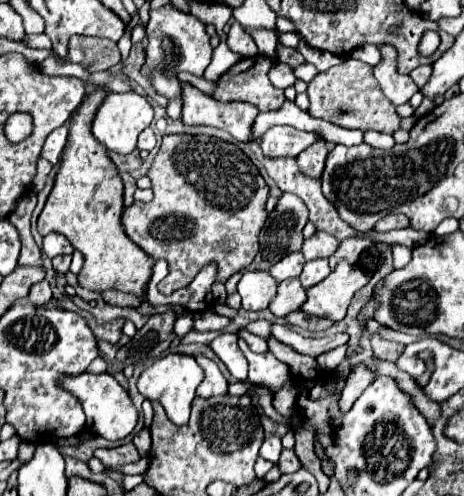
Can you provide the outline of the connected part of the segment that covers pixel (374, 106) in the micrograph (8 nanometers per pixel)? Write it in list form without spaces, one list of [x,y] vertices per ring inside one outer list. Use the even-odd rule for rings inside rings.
[[[346,58],[342,64],[332,66],[330,70],[318,74],[308,84],[308,96],[310,96],[310,114],[314,118],[328,120],[342,128],[354,128],[362,132],[376,130],[384,134],[394,134],[400,128],[400,116],[396,114],[396,106],[382,94],[372,74],[372,66],[360,60]]]

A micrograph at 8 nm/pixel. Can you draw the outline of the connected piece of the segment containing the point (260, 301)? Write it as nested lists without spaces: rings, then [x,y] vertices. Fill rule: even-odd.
[[[244,272],[238,282],[244,310],[266,310],[276,296],[276,280],[268,272]]]

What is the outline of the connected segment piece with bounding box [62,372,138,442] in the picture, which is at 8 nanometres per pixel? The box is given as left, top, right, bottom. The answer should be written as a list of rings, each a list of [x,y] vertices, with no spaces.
[[[80,374],[76,378],[62,378],[62,386],[76,392],[76,398],[82,402],[84,414],[86,414],[86,426],[106,440],[122,440],[126,438],[138,420],[138,410],[134,408],[128,392],[110,376],[110,374]]]

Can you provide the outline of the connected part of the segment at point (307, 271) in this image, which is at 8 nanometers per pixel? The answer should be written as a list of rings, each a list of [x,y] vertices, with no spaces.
[[[310,260],[310,262],[306,262],[306,266],[300,274],[300,284],[304,288],[310,288],[310,286],[322,282],[328,274],[330,274],[328,260]]]

